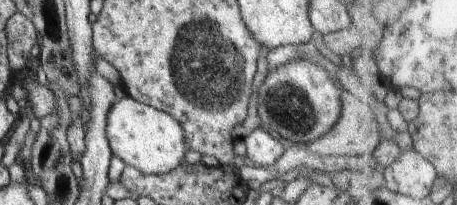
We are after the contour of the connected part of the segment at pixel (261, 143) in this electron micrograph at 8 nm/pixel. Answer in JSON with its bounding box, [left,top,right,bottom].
[246,125,285,167]

